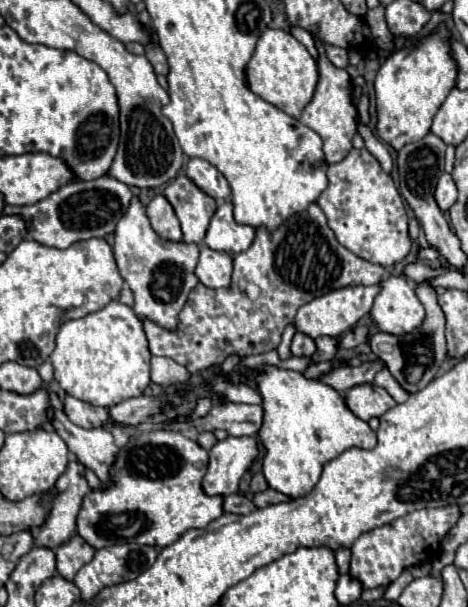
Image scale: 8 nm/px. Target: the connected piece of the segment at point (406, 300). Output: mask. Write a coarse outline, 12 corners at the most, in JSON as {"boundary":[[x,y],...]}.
{"boundary":[[402,276],[382,280],[370,312],[388,334],[410,334],[426,318]]}

